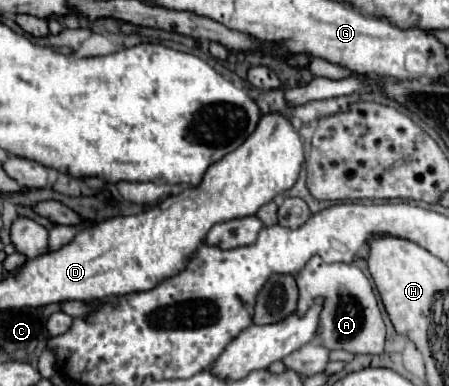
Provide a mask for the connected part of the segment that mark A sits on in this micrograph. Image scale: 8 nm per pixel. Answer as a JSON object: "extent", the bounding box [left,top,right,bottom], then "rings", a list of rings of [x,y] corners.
{"extent":[297,256,385,354],"rings":[[[315,256],[299,272],[297,286],[299,286],[299,306],[297,306],[299,316],[303,316],[307,308],[315,304],[317,298],[323,300],[323,308],[319,314],[319,328],[317,328],[317,338],[321,340],[323,348],[331,352],[347,350],[353,354],[381,354],[383,352],[385,322],[381,318],[381,310],[373,294],[371,282],[357,266],[343,264],[343,262],[327,264],[319,256]]]}

